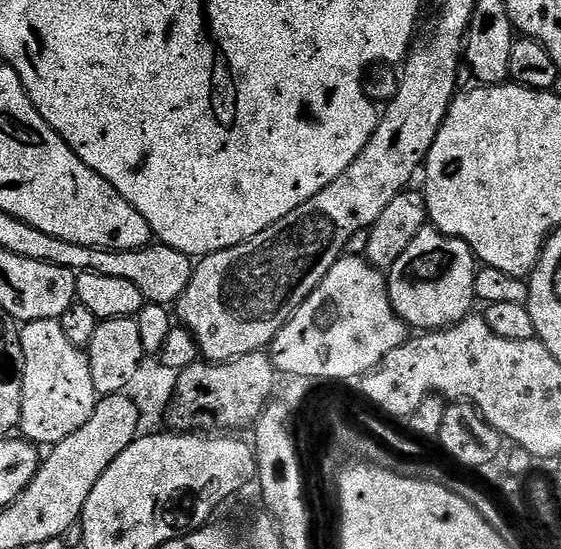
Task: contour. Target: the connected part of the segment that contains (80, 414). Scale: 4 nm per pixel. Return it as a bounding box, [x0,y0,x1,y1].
[19,320,98,446]

